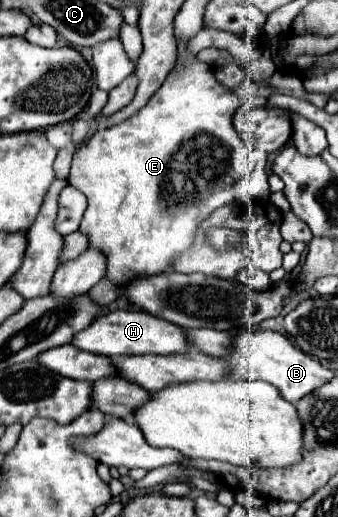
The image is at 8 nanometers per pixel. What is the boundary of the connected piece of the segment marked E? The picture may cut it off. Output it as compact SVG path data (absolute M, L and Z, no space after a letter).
M177 41L177 67L149 103L115 127L97 129L93 137L75 151L67 181L87 197L87 209L79 229L89 235L91 247L107 255L105 277L115 285L121 287L135 275L169 271L173 257L191 247L199 223L235 197L235 193L221 191L229 189L249 171L251 147L243 143L233 125L235 109L239 107L239 97L215 79L211 65L193 57L187 43Z

